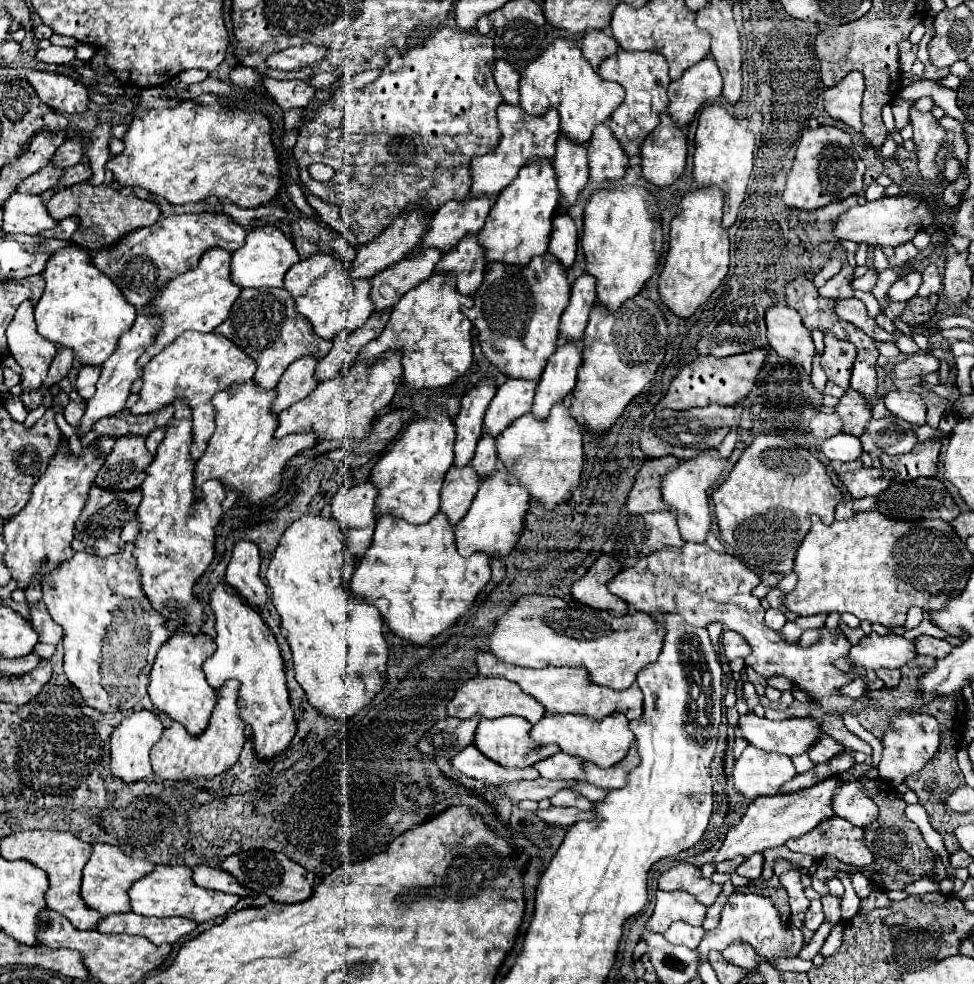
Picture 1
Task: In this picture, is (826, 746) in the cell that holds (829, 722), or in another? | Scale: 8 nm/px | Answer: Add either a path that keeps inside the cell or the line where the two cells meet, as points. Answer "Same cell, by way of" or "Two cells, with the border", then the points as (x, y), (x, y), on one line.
Two cells, with the border (824, 734), (833, 737), (838, 743), (841, 743), (848, 751)

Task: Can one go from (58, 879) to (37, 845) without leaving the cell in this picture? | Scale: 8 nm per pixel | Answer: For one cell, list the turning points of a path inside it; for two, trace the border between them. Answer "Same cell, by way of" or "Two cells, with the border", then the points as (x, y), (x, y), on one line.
Same cell, by way of (48, 863)

